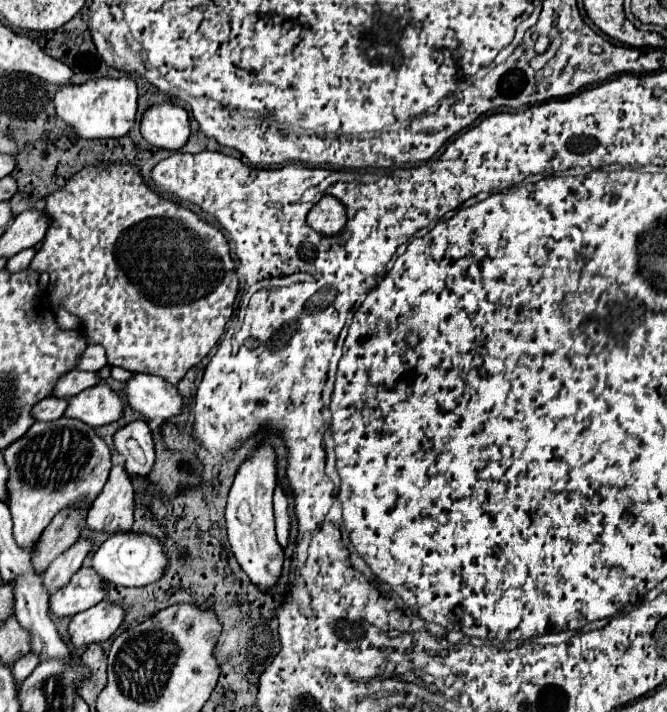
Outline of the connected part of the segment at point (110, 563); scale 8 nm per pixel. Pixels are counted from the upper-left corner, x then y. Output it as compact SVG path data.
M124 532L110 536L98 552L92 556L94 570L110 584L114 586L148 586L166 572L168 558L164 556L164 546L156 536L150 534L136 534L136 532Z

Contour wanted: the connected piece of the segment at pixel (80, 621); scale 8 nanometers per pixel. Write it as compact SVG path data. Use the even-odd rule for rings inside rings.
M102 600L86 612L76 614L68 628L74 646L88 646L94 642L108 640L120 628L124 616L124 606L110 600Z

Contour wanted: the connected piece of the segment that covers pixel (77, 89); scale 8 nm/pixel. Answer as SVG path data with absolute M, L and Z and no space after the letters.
M130 76L94 78L84 84L66 84L54 94L58 116L70 124L80 138L120 138L130 132L136 118L136 82Z

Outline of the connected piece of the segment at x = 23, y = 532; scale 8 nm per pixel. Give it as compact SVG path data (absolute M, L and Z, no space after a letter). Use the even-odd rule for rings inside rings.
M58 418L54 422L34 422L32 428L4 450L10 470L10 514L14 522L14 540L28 550L40 538L50 520L68 504L82 496L92 502L108 480L112 454L106 442L84 422Z

